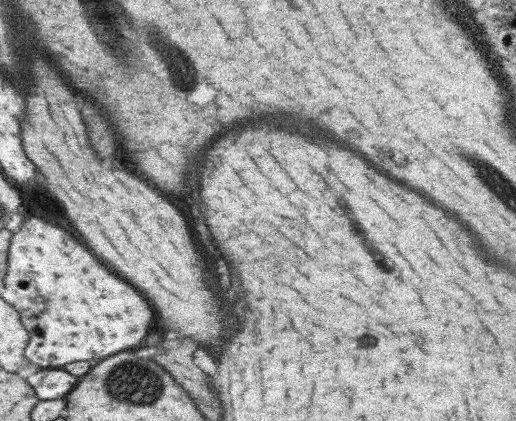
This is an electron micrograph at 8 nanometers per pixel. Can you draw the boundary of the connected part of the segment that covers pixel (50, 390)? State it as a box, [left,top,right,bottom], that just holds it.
[26,369,78,399]

